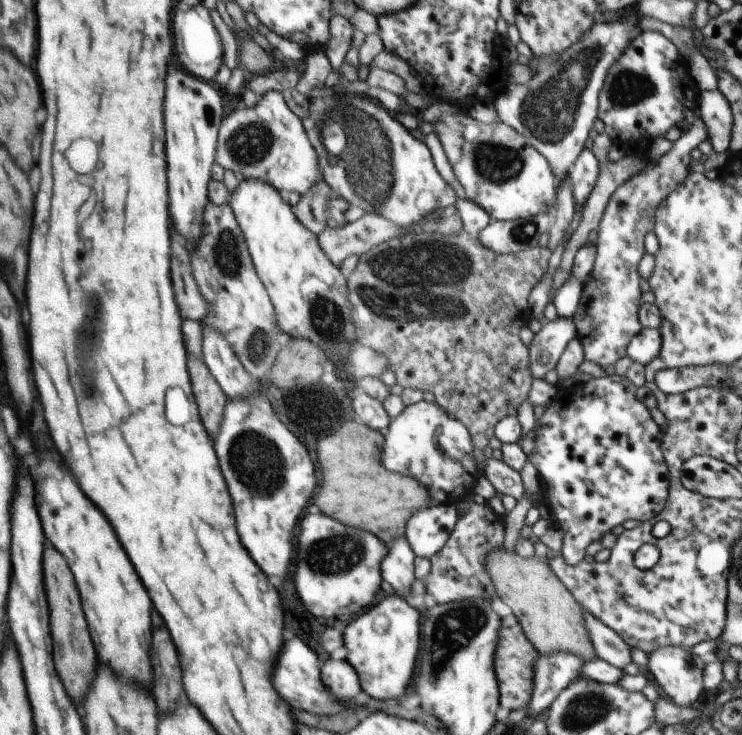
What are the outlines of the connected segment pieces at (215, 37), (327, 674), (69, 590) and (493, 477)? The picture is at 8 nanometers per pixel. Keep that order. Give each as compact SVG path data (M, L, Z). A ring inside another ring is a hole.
M198 3L192 8L176 10L176 20L172 20L172 32L176 36L176 52L178 60L192 77L199 77L202 81L215 80L219 66L222 66L222 41L214 27L209 9Z
M328 660L320 672L322 684L334 694L338 700L348 702L362 693L360 678L354 666L346 660Z
M46 546L42 568L44 568L44 584L46 584L48 604L50 604L50 628L52 628L52 640L54 640L56 672L60 674L70 698L80 700L84 692L88 690L88 684L92 680L94 666L96 666L94 644L90 640L84 612L80 606L80 598L78 598L78 590L76 590L76 584L74 584L74 578L72 578L72 572L66 560L60 556L60 552Z
M498 454L485 460L484 475L494 486L496 492L513 496L516 500L520 500L524 496L525 488L521 474L510 468Z

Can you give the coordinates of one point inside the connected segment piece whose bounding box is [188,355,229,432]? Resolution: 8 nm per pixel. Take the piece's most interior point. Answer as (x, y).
(211, 399)

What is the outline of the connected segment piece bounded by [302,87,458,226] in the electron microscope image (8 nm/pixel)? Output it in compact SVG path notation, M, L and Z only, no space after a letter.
M324 87L316 98L310 100L309 114L308 118L302 118L302 124L317 152L323 177L335 196L344 198L346 202L362 208L364 212L378 212L381 217L398 226L418 224L432 212L448 209L458 202L454 189L442 179L434 167L432 154L426 143L412 136L380 102L364 94L350 94L339 88Z

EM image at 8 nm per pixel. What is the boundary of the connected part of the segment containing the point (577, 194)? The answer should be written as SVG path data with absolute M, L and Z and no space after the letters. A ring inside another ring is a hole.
M588 148L580 152L574 164L570 166L568 177L571 181L573 200L576 208L586 204L588 196L592 194L592 190L596 186L599 175L599 162L594 153Z

